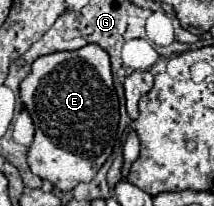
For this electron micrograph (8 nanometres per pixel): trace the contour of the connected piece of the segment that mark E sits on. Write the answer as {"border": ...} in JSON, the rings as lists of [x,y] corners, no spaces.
{"border":[[[87,44],[79,50],[73,50],[73,52],[55,52],[55,54],[47,54],[47,56],[41,56],[33,62],[31,66],[31,74],[21,82],[21,100],[25,104],[25,108],[29,110],[31,118],[33,118],[33,124],[35,124],[35,140],[29,148],[29,156],[27,156],[27,162],[29,162],[29,168],[33,174],[37,174],[39,178],[43,180],[49,180],[57,190],[73,190],[79,182],[91,182],[95,178],[95,174],[99,172],[99,168],[103,166],[103,162],[109,158],[109,154],[112,154],[114,146],[116,145],[118,124],[119,124],[119,100],[117,100],[117,94],[115,94],[115,88],[113,88],[113,80],[111,80],[111,66],[109,66],[109,56],[103,48],[99,48],[97,44]]]}

